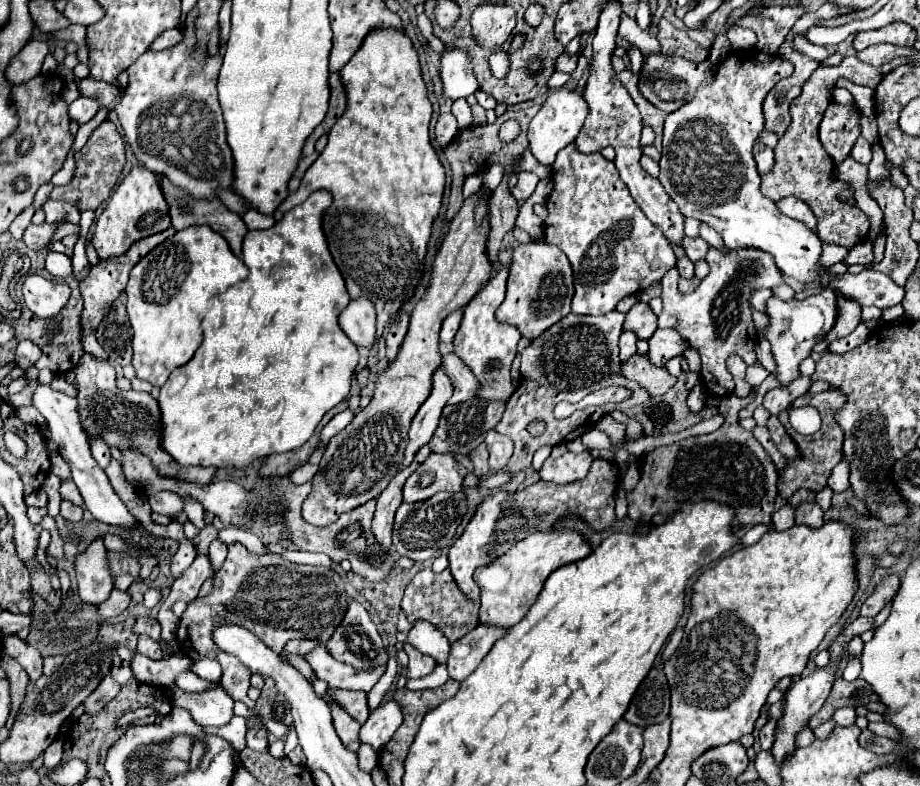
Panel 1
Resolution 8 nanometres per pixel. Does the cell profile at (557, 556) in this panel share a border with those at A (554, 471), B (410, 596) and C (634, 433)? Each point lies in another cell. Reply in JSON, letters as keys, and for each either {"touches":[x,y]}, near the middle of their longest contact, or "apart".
{"A":"apart","B":{"touches":[478,613]},"C":"apart"}

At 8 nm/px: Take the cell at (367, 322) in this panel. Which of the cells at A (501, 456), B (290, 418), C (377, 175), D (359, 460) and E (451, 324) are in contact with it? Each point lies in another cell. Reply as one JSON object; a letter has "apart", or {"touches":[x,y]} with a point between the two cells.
{"A":"apart","B":{"touches":[341,327]},"C":{"touches":[368,301]},"D":"apart","E":"apart"}

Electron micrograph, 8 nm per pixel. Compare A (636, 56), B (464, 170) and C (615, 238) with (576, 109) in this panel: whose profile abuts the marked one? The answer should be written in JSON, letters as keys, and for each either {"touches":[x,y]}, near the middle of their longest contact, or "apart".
{"A":"apart","B":{"touches":[528,126]},"C":{"touches":[560,150]}}

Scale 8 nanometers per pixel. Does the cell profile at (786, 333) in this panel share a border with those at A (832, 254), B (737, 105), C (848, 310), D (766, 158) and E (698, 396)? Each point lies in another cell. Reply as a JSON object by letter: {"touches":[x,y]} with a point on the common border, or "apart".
{"A":"apart","B":{"touches":[831,290]},"C":{"touches":[836,320]},"D":"apart","E":"apart"}

